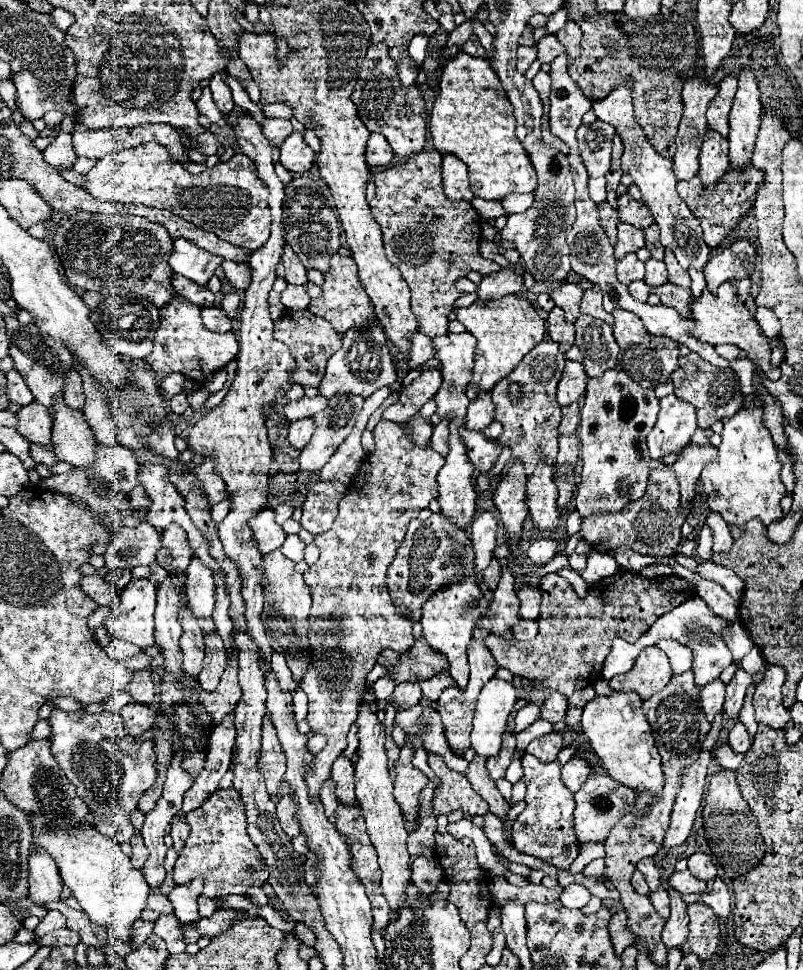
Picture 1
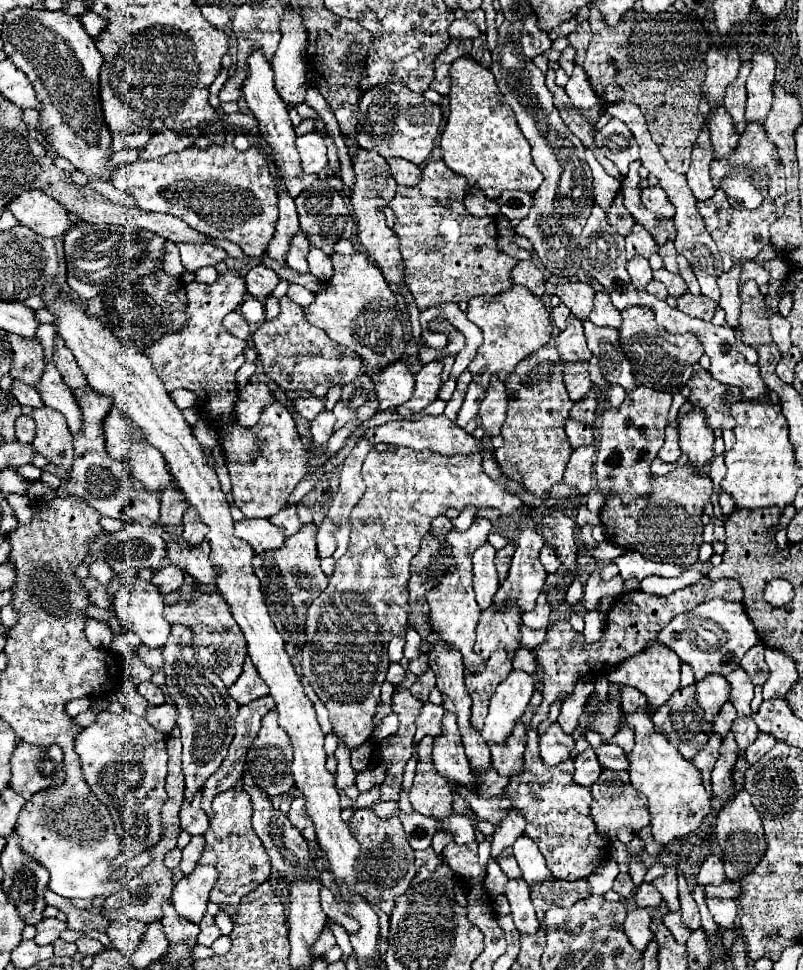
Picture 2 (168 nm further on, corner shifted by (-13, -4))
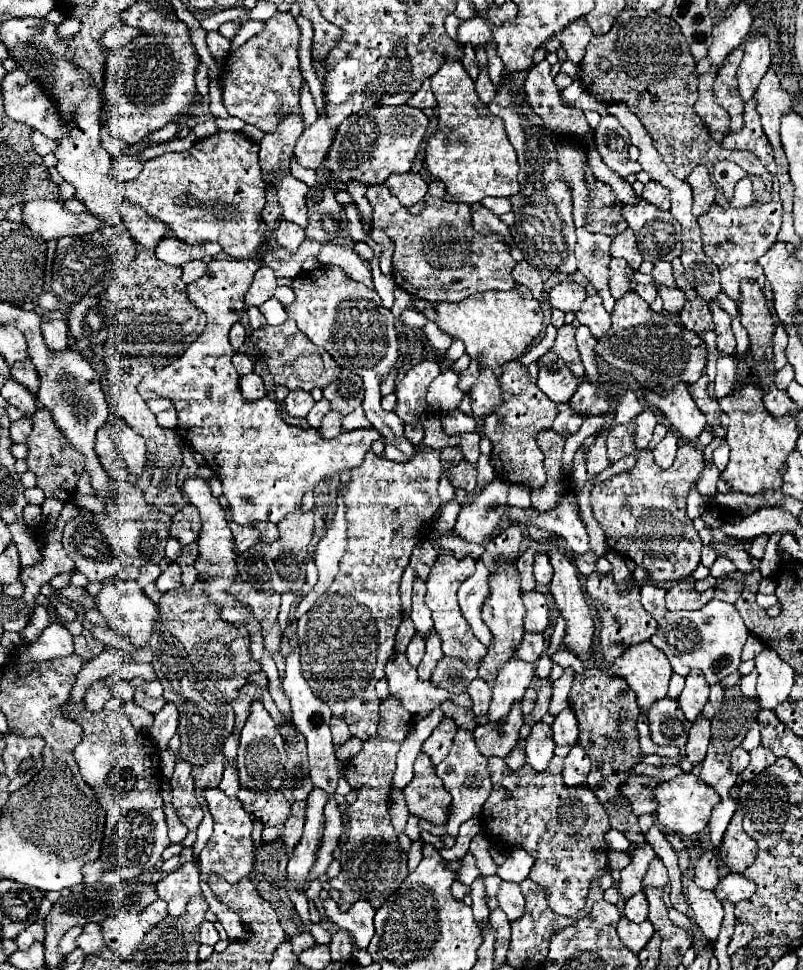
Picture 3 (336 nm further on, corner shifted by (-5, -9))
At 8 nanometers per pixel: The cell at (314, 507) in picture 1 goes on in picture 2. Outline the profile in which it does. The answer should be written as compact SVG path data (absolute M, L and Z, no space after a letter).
M329 518L323 520L317 532L317 552L319 556L331 556L335 552L335 524Z

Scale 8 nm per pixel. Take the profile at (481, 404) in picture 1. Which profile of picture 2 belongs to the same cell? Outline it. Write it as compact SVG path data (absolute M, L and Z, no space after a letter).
M493 376L491 384L487 388L487 394L479 406L479 416L481 416L481 428L485 430L487 438L493 438L499 434L503 420L505 420L505 410L507 410L507 394L503 382Z

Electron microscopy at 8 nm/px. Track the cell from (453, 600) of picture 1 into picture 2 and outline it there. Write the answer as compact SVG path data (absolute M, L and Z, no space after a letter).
M475 518L471 528L467 532L449 532L447 542L453 548L455 556L455 566L445 574L445 578L431 590L427 592L427 604L429 604L429 622L439 632L447 644L451 644L455 650L461 652L463 656L463 666L475 674L481 672L483 668L483 658L473 650L475 644L475 626L479 622L479 606L475 600L475 592L471 588L471 556L477 546L481 546L491 532L491 522L487 518Z

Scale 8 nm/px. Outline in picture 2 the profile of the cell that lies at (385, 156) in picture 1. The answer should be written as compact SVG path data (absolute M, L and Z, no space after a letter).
M391 158L387 160L389 168L391 168L391 176L395 178L397 184L405 184L405 186L415 186L419 182L421 176L421 168L403 160L403 158Z

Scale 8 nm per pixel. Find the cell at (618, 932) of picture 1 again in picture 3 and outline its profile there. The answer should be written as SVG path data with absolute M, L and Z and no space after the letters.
M621 917L619 925L617 925L617 935L633 953L639 953L647 945L647 941L651 939L653 925L649 921L631 923L625 917Z

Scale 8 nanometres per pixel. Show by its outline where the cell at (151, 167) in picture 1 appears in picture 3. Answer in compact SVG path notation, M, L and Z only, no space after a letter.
M241 131L215 133L195 141L189 151L165 153L147 161L139 177L125 183L125 197L165 221L173 235L189 245L217 241L229 257L251 257L265 235L261 221L265 185L257 151L259 147Z

